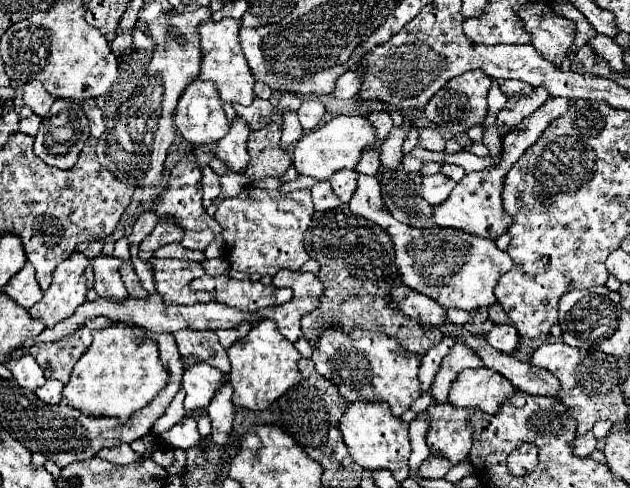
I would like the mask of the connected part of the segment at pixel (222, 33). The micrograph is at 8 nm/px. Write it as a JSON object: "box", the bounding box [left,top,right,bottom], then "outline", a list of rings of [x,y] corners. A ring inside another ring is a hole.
{"box":[197,18,255,106],"outline":[[[225,18],[221,22],[209,20],[209,22],[203,22],[197,26],[197,32],[201,36],[201,54],[203,54],[199,78],[213,80],[223,102],[237,102],[237,104],[249,106],[255,98],[255,94],[253,94],[255,78],[253,78],[253,74],[247,66],[247,60],[241,52],[239,28],[241,28],[239,20],[233,20],[233,18]]]}

